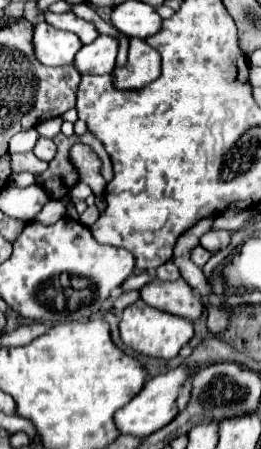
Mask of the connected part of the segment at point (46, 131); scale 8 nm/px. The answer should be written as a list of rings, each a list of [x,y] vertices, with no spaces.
[[[54,117],[54,119],[42,121],[36,129],[38,129],[38,133],[40,133],[42,137],[50,137],[50,139],[52,139],[52,135],[56,135],[56,133],[60,131],[60,125],[62,125],[62,119],[60,119],[60,117]]]

